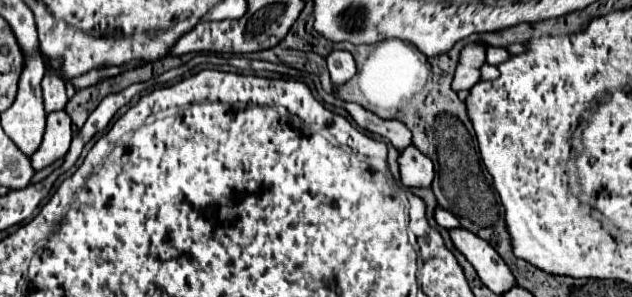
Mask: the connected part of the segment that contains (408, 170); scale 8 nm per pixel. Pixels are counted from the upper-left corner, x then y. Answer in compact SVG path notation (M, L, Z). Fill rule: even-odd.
M414 145L406 147L406 151L400 151L398 165L400 165L402 183L406 187L430 187L434 179L434 165Z

